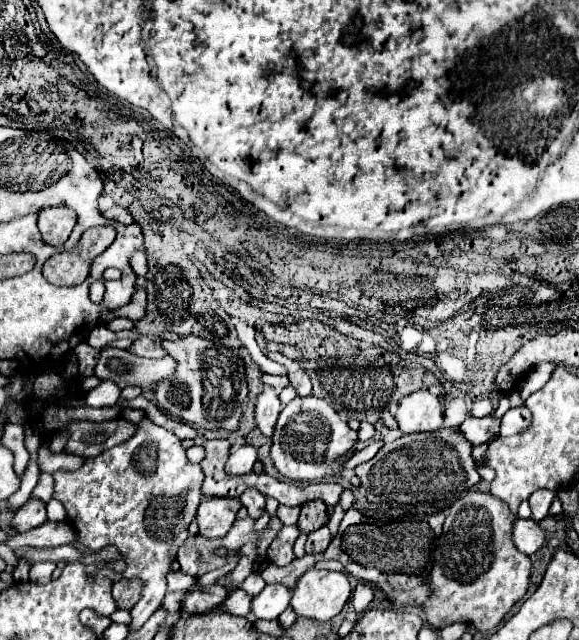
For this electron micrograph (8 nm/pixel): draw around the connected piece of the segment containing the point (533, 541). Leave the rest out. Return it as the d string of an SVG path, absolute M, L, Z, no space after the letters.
M517 519L515 529L513 529L513 541L517 549L525 555L535 555L545 543L545 531L535 523L533 519Z

